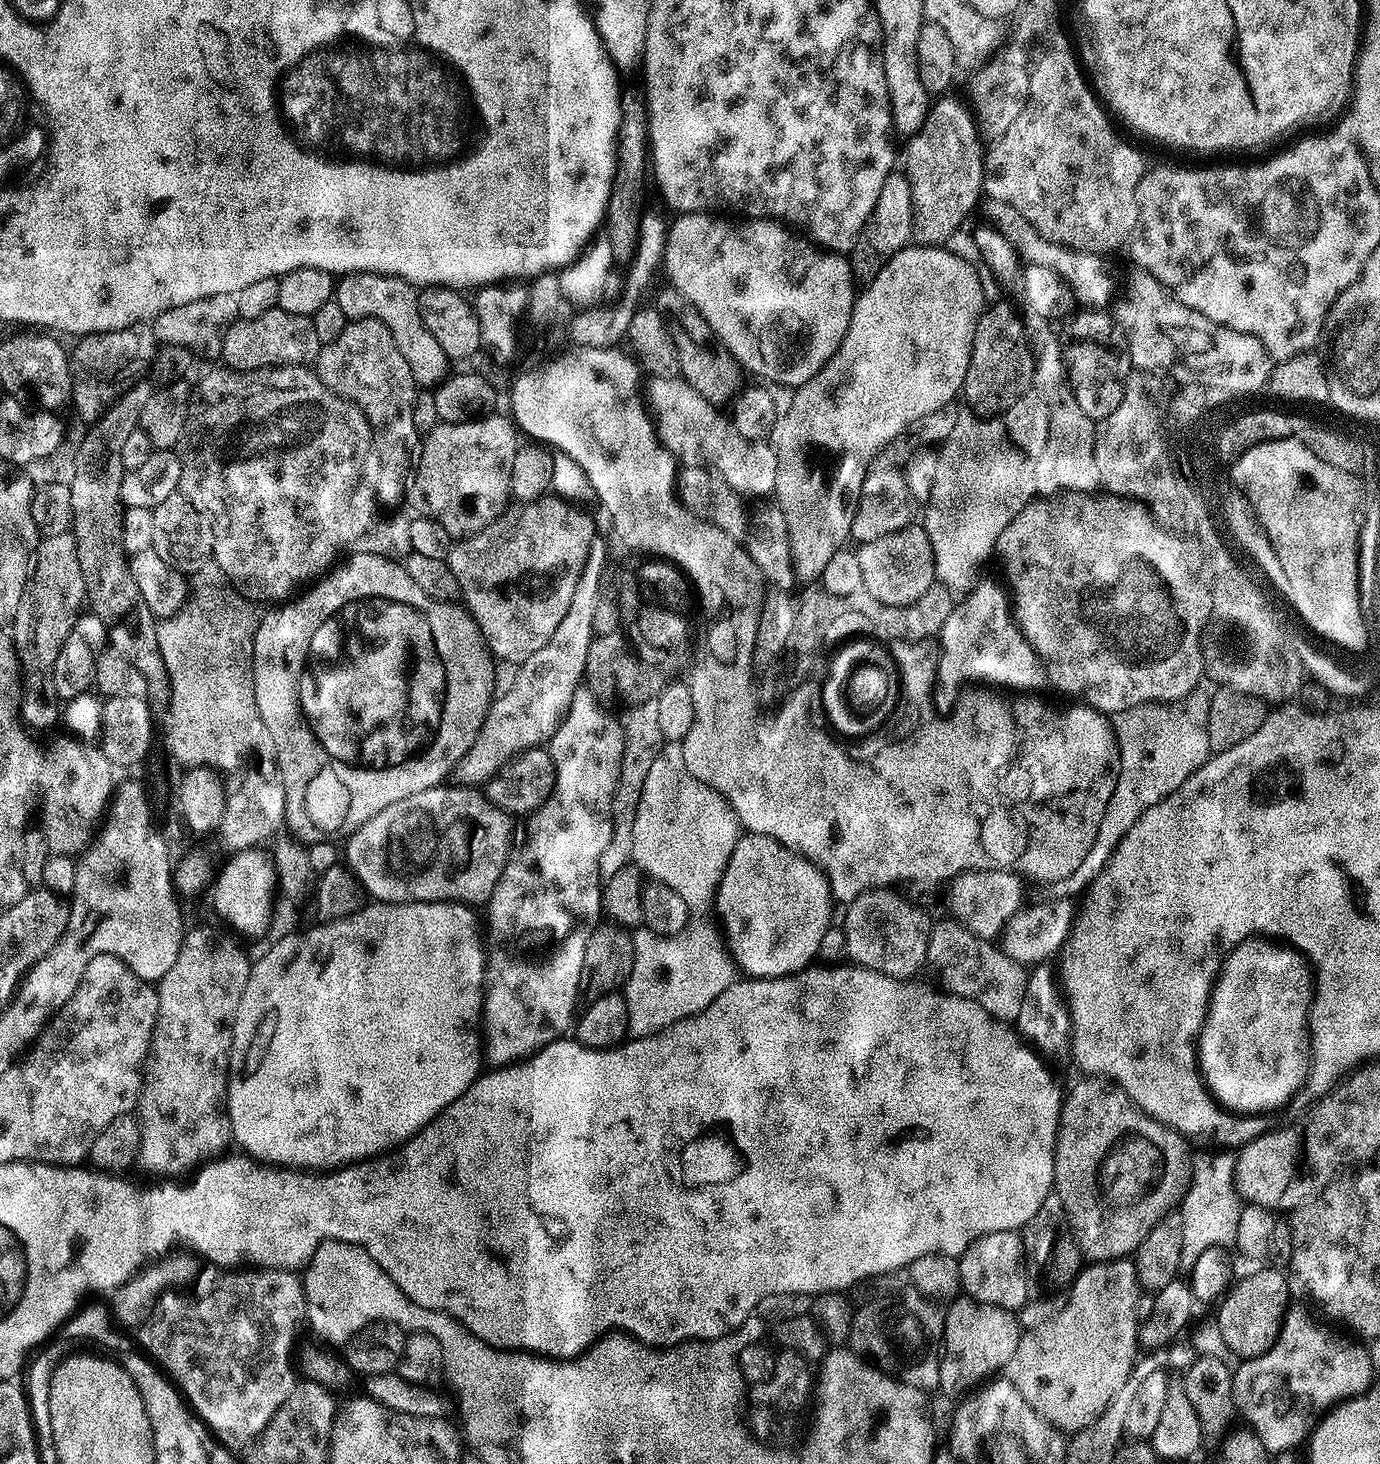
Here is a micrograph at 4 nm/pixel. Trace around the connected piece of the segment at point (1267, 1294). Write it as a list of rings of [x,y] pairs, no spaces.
[[[1260,1266],[1257,1272],[1235,1281],[1219,1301],[1214,1323],[1222,1330],[1222,1338],[1230,1350],[1241,1358],[1266,1354],[1274,1346],[1290,1307],[1288,1276],[1279,1268]]]

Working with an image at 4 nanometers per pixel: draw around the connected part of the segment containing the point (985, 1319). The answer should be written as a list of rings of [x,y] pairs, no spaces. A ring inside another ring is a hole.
[[[969,1296],[956,1297],[944,1315],[939,1391],[958,1398],[979,1387],[996,1370],[1005,1369],[1018,1348],[1021,1331],[1019,1317],[1011,1309],[979,1303]]]

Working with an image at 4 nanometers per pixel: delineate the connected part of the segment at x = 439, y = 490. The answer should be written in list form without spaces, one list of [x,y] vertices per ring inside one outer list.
[[[489,414],[461,424],[436,424],[434,430],[423,437],[414,460],[414,471],[406,489],[407,503],[412,503],[411,511],[415,515],[437,520],[453,538],[475,536],[490,526],[510,504],[510,469],[514,467],[514,454],[518,447],[516,436],[518,429],[507,415]]]

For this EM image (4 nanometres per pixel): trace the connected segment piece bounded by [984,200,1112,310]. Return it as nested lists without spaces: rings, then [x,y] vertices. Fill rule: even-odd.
[[[988,200],[985,205],[987,223],[1000,231],[1002,238],[1006,238],[1010,246],[1014,246],[1025,265],[1047,266],[1048,269],[1054,270],[1054,274],[1058,274],[1071,286],[1072,296],[1076,299],[1077,305],[1088,310],[1104,310],[1109,307],[1107,304],[1112,296],[1112,276],[1097,253],[1076,252],[1072,248],[1064,248],[1061,244],[1042,238],[1042,234],[1038,234],[1038,230],[1034,230],[1034,226],[1026,222],[1026,217],[1007,202]]]

